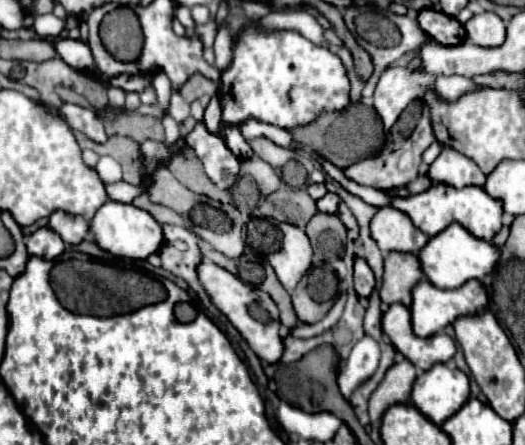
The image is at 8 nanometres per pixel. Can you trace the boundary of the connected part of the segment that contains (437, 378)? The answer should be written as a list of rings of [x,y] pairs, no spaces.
[[[436,364],[422,372],[412,388],[414,406],[436,426],[442,426],[470,398],[470,380],[462,370]]]

